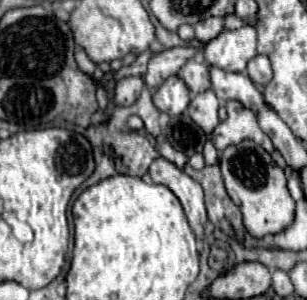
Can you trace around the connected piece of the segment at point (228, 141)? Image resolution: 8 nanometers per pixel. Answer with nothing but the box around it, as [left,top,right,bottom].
[211,101,273,153]

